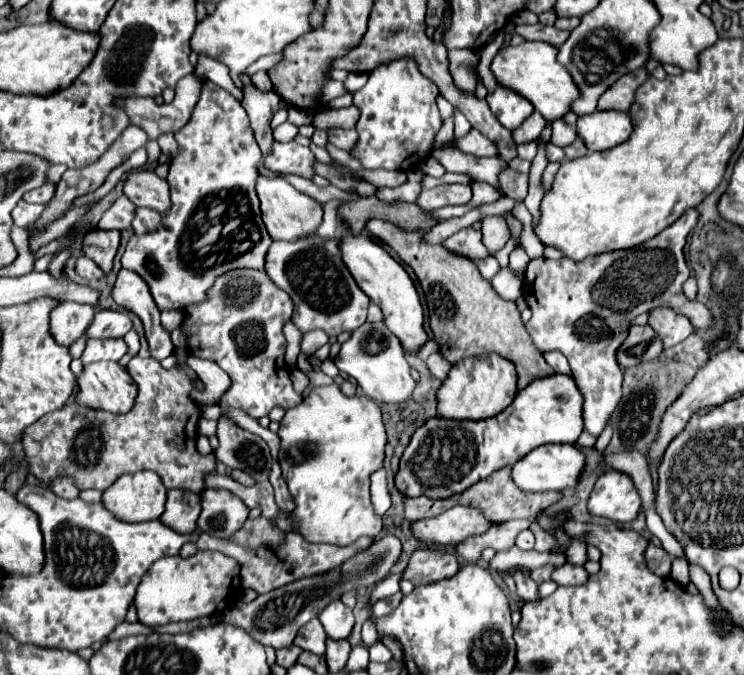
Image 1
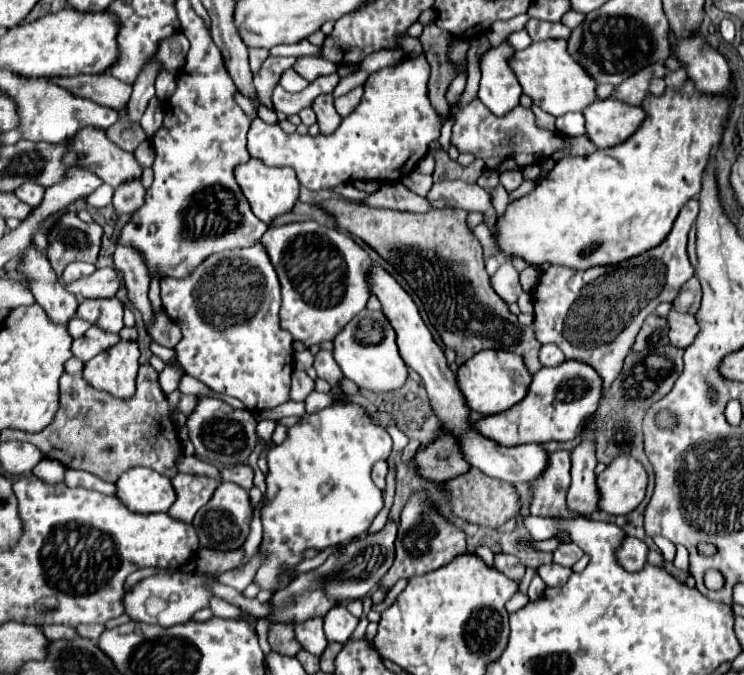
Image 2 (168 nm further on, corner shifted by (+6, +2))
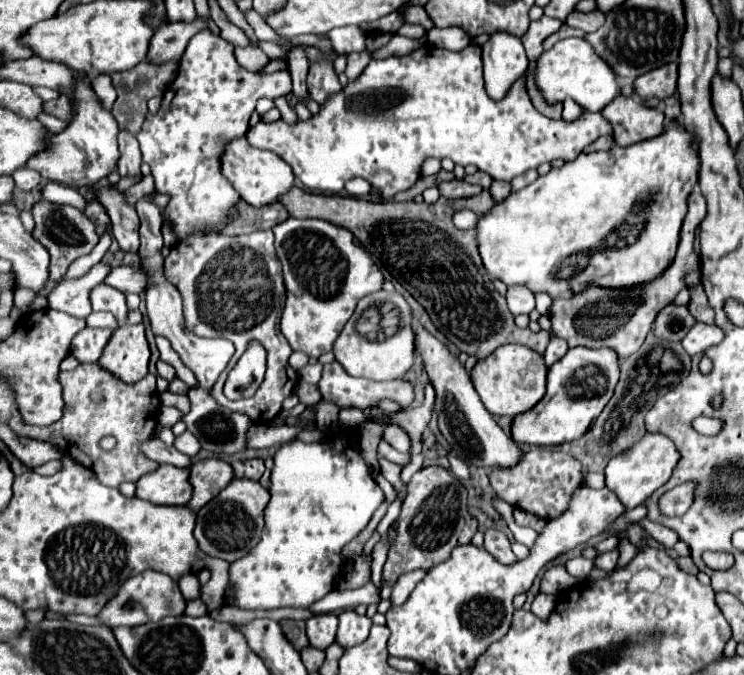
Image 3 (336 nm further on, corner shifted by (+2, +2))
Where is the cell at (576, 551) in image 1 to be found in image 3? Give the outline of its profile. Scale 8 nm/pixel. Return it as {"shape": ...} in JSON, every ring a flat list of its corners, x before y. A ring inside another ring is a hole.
{"shape":[[530,450,522,456,518,466,492,468,490,474,490,482,502,500,514,508,524,508,536,514,562,514,582,478,584,474,580,470,580,462,574,456,556,450]]}

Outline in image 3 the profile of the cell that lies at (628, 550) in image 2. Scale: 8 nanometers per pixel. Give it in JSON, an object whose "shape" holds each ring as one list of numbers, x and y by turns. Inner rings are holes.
{"shape":[[614,548,614,550,610,550,610,552,600,554,594,564,596,564,596,568,608,572,608,570,614,570,614,566,616,566,616,562,618,562,618,556,620,556,620,552,618,552,618,548]]}

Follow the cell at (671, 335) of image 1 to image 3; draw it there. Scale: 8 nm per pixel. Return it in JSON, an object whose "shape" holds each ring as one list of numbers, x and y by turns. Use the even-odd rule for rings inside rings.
{"shape":[[696,322,696,324,690,328,690,332,684,336,682,346,684,346,684,350,686,350,690,356,694,356,694,354,706,350,708,346,718,344,720,340,722,340,722,330,720,330,718,326]]}

